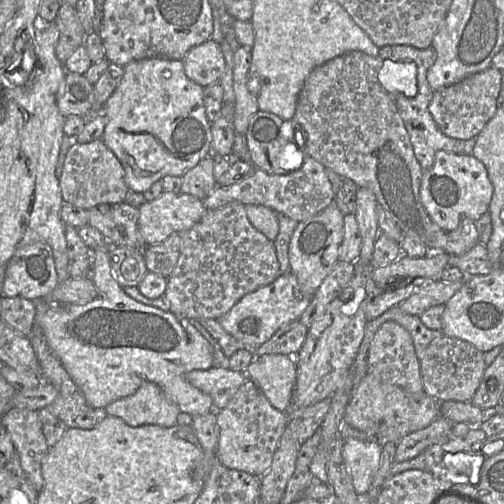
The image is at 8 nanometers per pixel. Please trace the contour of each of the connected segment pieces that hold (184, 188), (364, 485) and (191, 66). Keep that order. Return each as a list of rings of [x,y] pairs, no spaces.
[[[207,155],[182,176],[181,193],[205,199],[217,187],[214,177],[215,159]]]
[[[344,440],[342,456],[357,494],[367,494],[380,468],[382,445],[378,440]]]
[[[211,38],[192,47],[182,62],[187,78],[202,87],[218,83],[226,68],[220,44]]]

